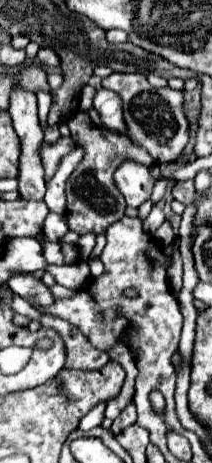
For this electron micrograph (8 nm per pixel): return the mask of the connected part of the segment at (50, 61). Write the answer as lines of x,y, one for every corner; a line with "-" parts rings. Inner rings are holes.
40,49
38,59
40,59
40,63
44,63
48,67
58,67
60,65
60,57
58,57
58,53
54,53
54,49

